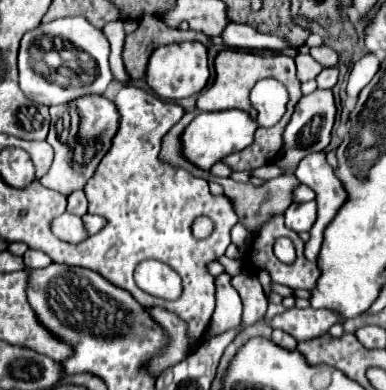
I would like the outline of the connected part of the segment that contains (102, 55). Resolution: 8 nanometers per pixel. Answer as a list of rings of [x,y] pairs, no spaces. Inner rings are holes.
[[[64,17],[40,25],[22,37],[18,53],[20,89],[22,93],[42,105],[64,105],[84,95],[102,95],[114,79],[108,65],[110,45],[100,29],[92,27],[84,17]],[[42,35],[48,37],[48,49],[42,47]],[[52,51],[58,53],[52,59]]]

